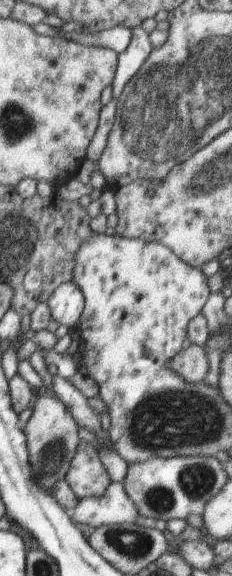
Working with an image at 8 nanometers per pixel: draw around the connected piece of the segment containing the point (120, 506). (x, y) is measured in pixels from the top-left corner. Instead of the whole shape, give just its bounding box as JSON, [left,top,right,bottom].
[71,482,139,528]

